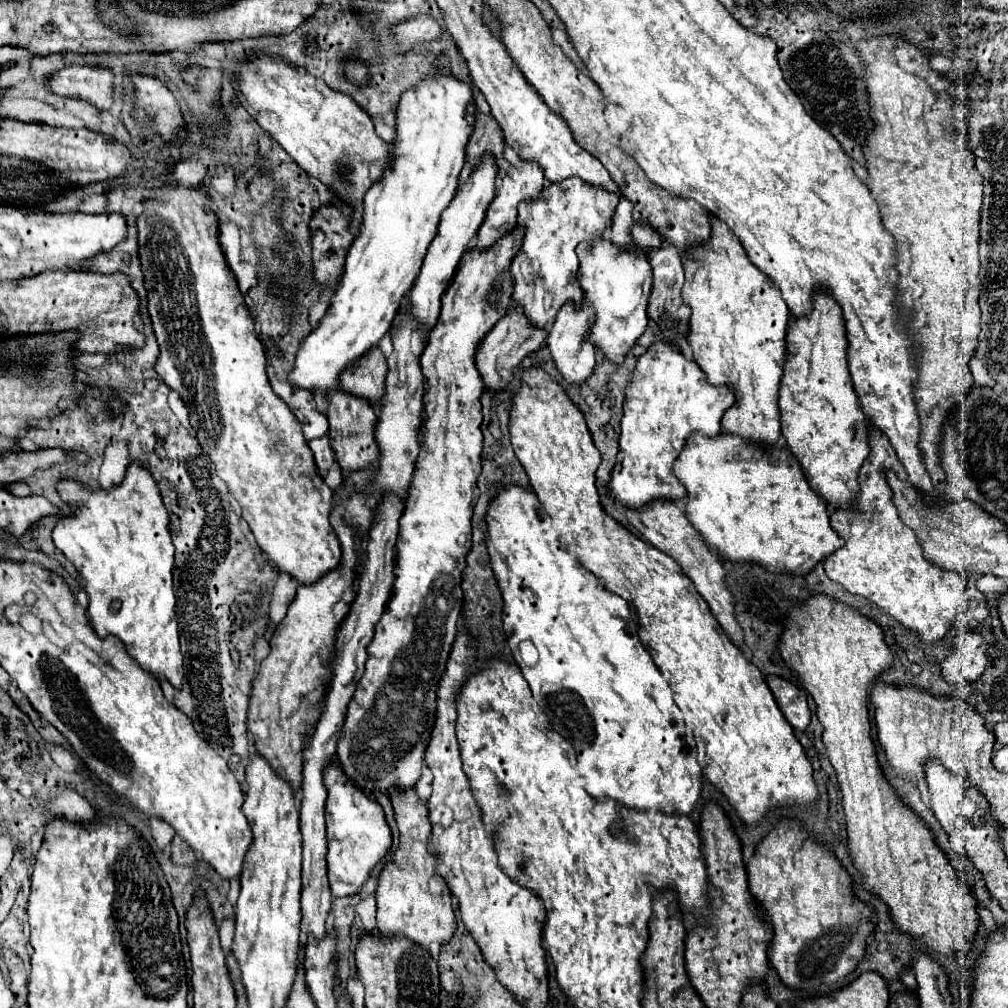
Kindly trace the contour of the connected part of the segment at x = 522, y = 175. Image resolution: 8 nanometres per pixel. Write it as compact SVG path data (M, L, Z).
M523 161L521 167L511 167L505 177L503 177L503 183L501 183L501 189L497 191L495 199L491 201L489 209L487 209L487 217L477 233L477 249L479 251L485 251L485 249L491 249L501 237L505 237L515 225L517 225L517 205L521 201L537 201L539 199L539 193L541 193L541 185L543 185L545 177L543 177L543 171L539 169L539 165L531 165L531 161Z

